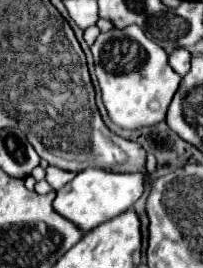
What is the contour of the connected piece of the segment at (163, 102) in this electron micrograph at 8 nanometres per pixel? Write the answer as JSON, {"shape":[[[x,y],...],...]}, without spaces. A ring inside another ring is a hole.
{"shape":[[[131,25],[101,33],[95,45],[91,45],[91,53],[95,57],[103,103],[113,123],[123,129],[141,129],[143,125],[155,125],[165,119],[181,77],[169,67],[167,53],[161,45],[153,43],[143,29]]]}

